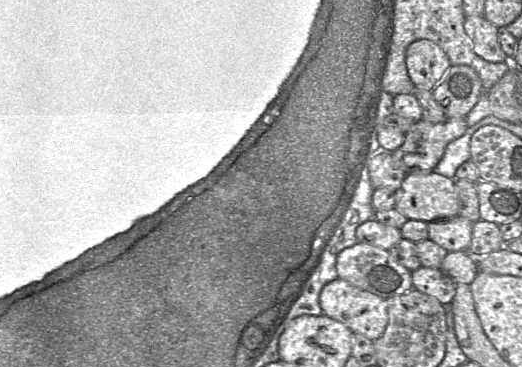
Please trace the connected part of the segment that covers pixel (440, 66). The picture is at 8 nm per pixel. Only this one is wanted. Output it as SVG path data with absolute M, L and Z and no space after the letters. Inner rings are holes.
M416 40L407 48L406 66L415 87L433 90L451 65L444 50L431 40Z

